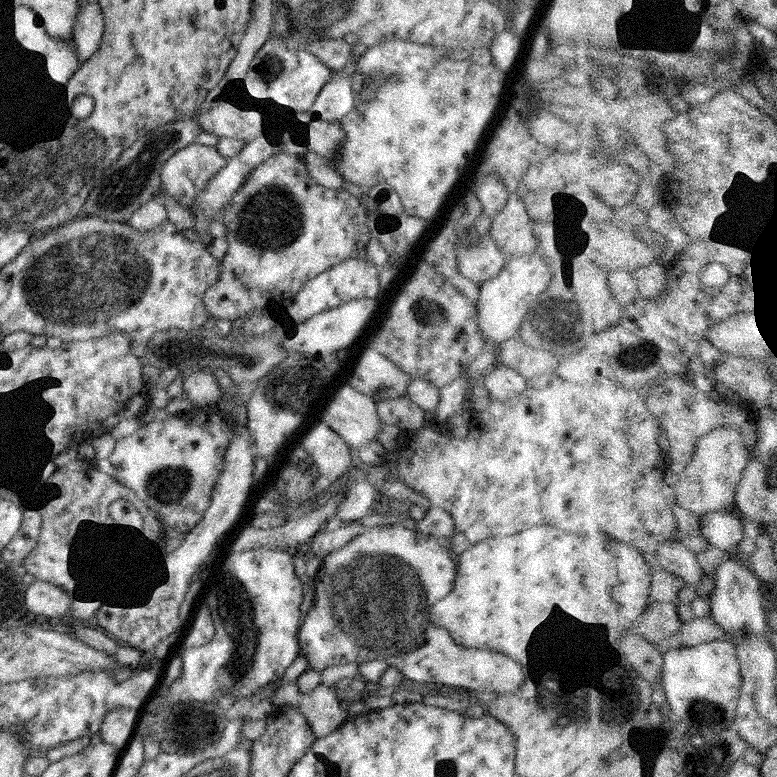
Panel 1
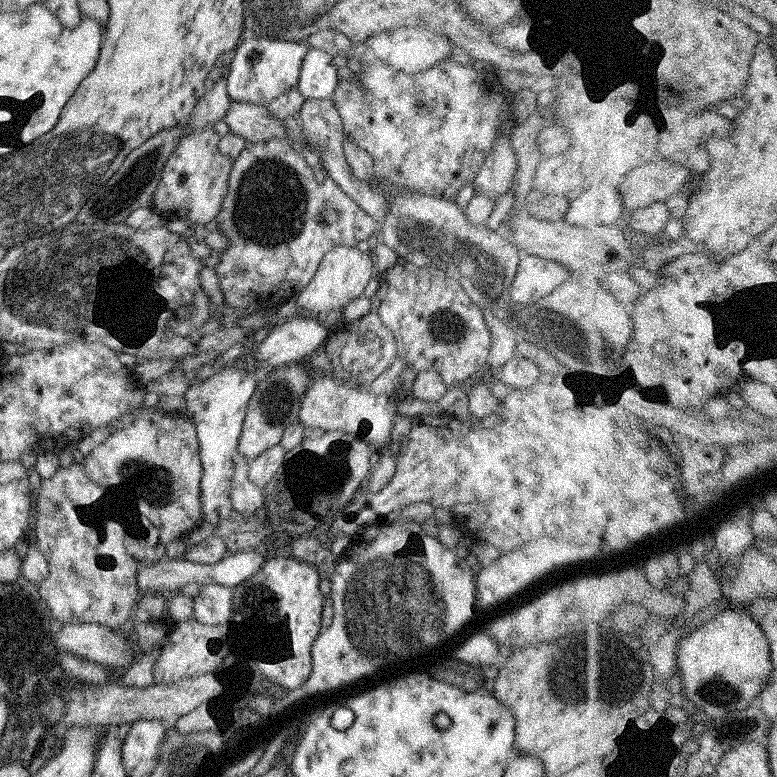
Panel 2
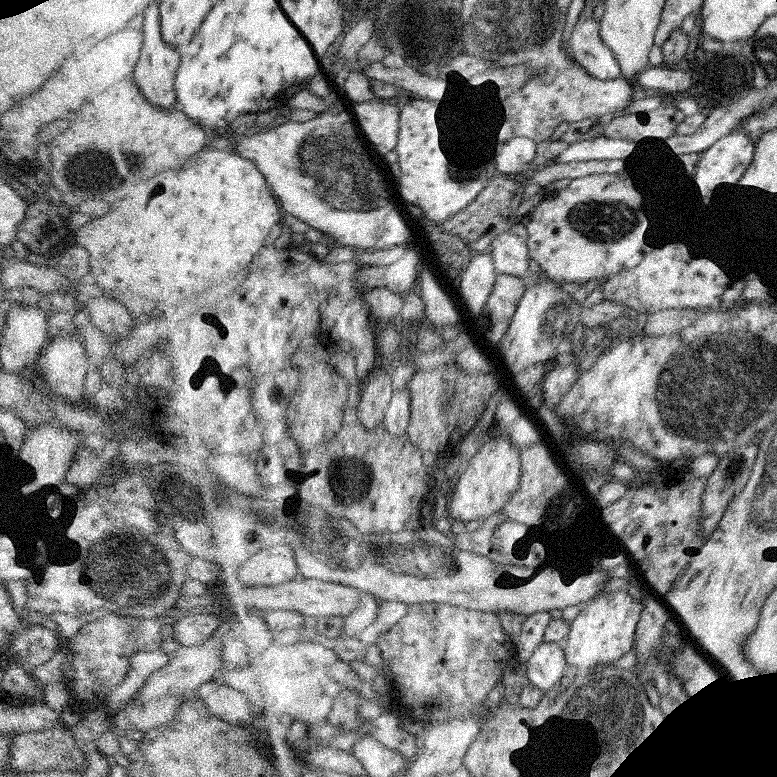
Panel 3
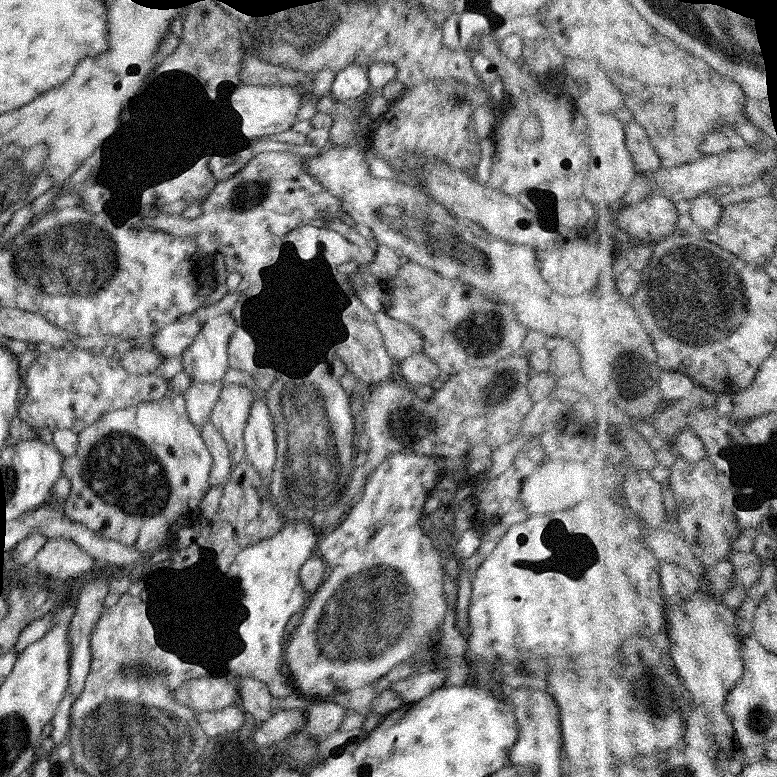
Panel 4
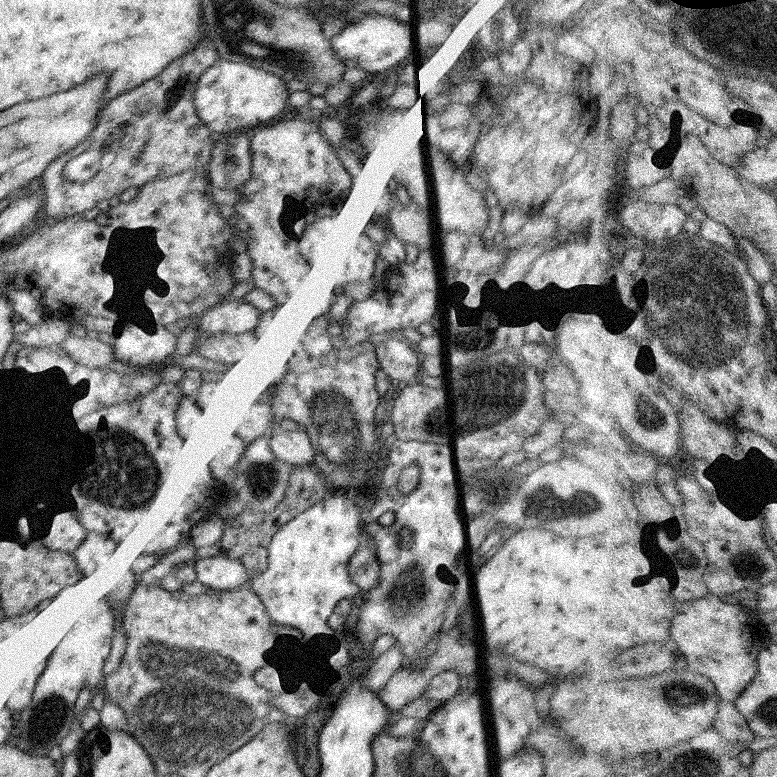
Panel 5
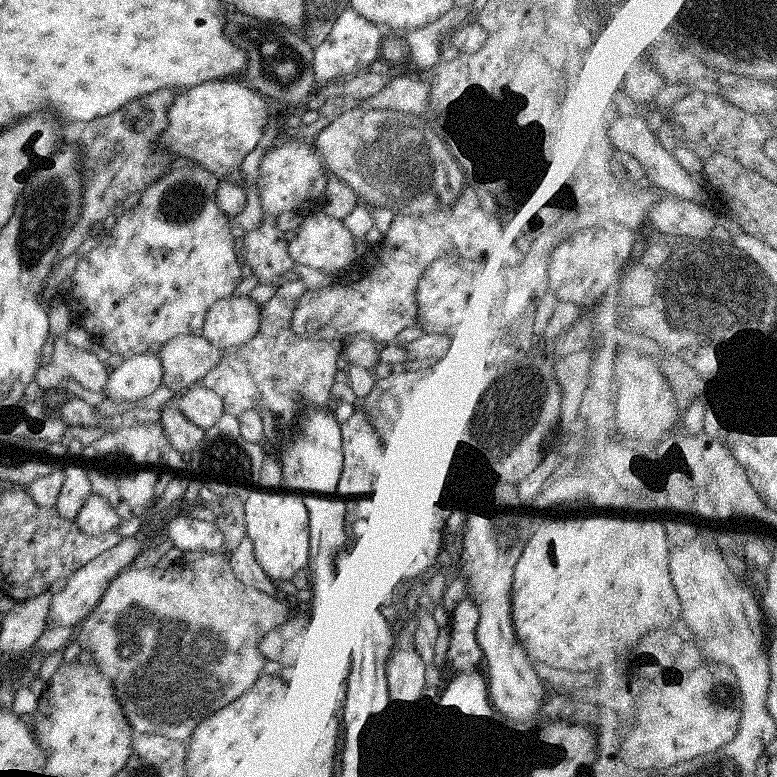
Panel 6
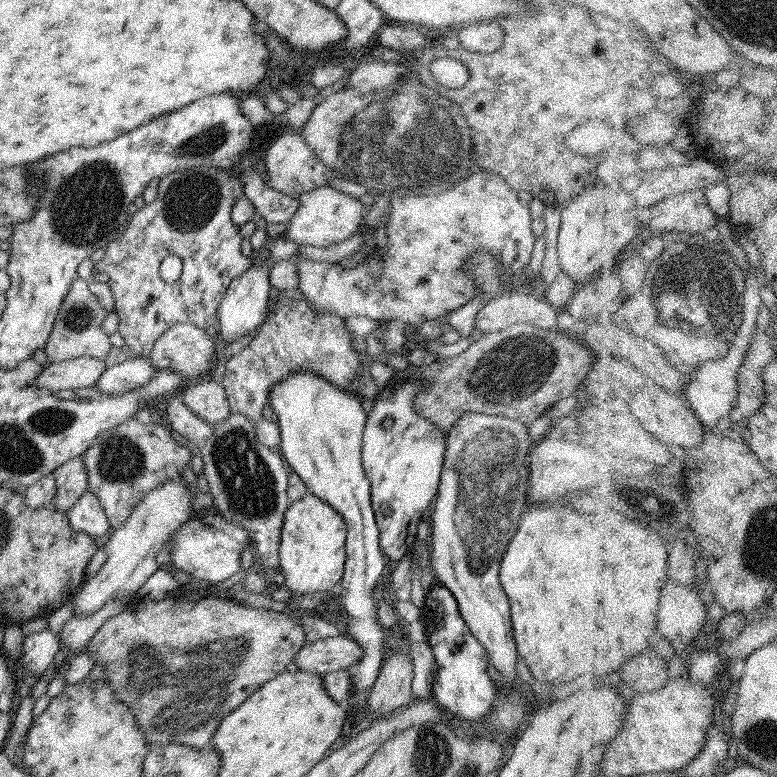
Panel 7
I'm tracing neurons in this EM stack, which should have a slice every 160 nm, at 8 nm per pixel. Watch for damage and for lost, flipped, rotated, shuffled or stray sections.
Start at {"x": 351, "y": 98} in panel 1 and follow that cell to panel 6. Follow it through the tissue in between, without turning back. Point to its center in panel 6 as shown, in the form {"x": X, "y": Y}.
{"x": 353, "y": 45}

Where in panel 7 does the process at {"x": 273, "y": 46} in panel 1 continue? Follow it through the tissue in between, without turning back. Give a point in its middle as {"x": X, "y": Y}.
{"x": 90, "y": 190}

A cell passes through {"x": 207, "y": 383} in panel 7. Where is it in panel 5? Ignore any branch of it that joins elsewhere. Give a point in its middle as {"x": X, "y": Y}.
{"x": 250, "y": 421}

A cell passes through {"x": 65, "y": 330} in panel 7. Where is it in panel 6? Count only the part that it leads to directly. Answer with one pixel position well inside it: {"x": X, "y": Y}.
{"x": 68, "y": 364}

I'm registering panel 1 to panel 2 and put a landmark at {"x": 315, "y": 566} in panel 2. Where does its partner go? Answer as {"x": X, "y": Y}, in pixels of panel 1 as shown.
{"x": 290, "y": 547}

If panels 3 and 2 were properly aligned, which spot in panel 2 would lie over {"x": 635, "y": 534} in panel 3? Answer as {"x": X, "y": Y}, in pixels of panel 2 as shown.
{"x": 194, "y": 178}

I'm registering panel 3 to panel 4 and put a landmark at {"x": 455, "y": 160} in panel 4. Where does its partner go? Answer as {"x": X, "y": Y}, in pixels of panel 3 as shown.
{"x": 408, "y": 639}

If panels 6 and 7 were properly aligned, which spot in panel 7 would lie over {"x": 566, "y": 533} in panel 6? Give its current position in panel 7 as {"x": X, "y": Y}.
{"x": 552, "y": 538}

